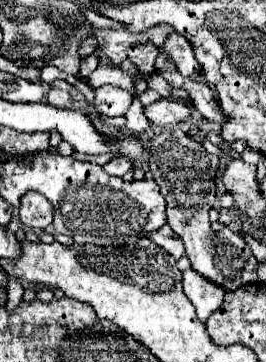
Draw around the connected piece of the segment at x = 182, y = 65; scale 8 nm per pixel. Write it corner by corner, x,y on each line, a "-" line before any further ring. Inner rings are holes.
175,32
169,34
161,50
165,50
165,56
171,58
171,62
177,66
177,70
179,70
181,76
185,76
185,78
199,76
201,66
197,64
195,56
193,56
191,44
183,36
179,36

